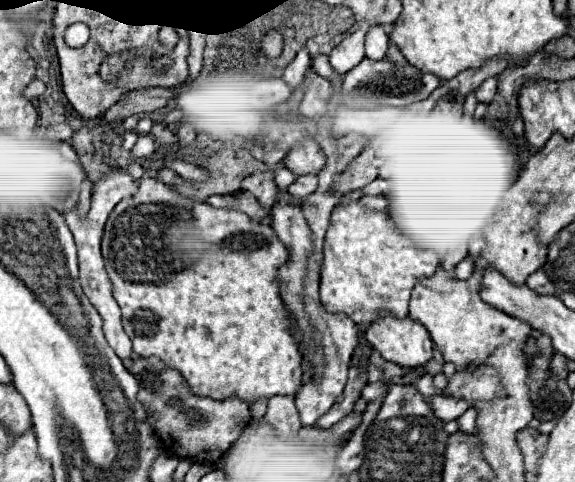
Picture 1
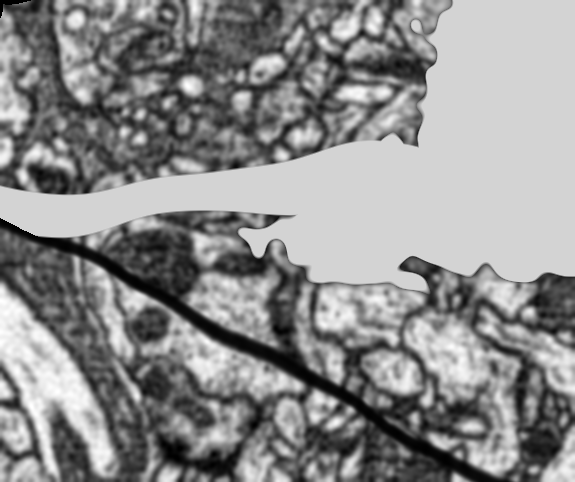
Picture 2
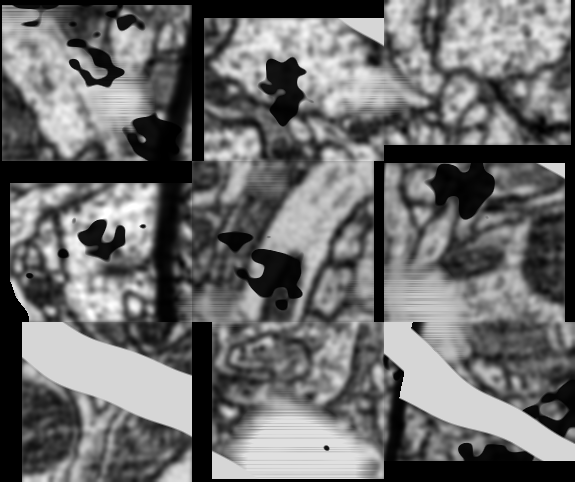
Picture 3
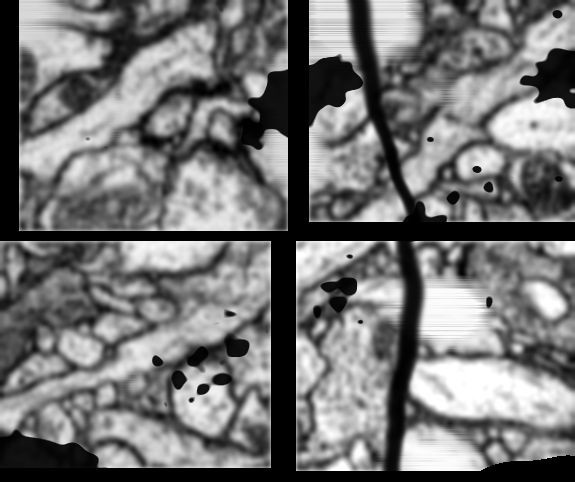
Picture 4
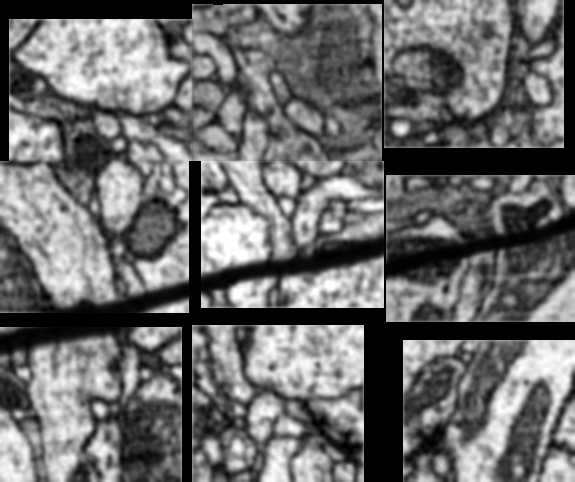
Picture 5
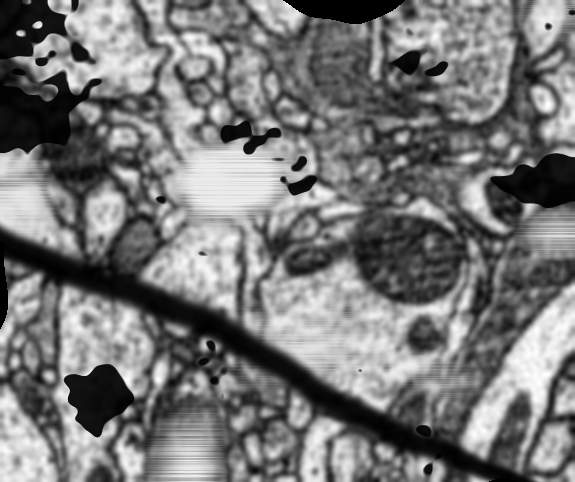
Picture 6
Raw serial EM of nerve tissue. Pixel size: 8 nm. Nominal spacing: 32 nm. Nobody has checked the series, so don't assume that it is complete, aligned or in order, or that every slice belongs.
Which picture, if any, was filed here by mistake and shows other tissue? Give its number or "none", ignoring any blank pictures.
4

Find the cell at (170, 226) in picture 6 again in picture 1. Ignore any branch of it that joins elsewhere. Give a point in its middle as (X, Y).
(377, 204)

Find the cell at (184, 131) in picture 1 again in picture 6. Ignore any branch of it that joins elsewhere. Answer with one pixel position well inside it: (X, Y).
(371, 169)

